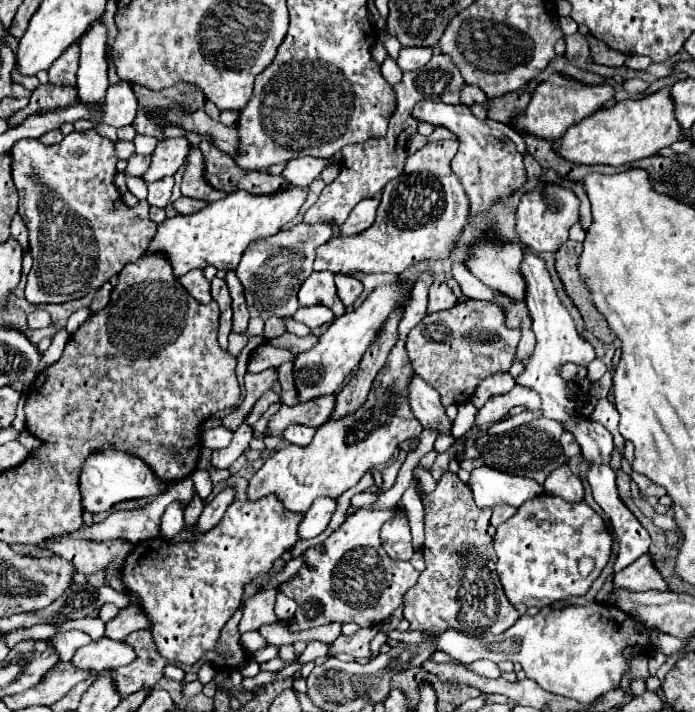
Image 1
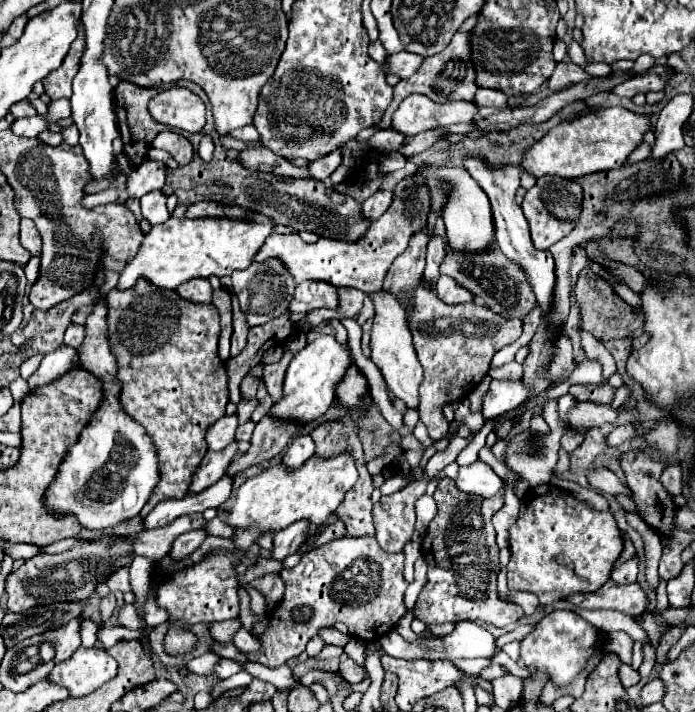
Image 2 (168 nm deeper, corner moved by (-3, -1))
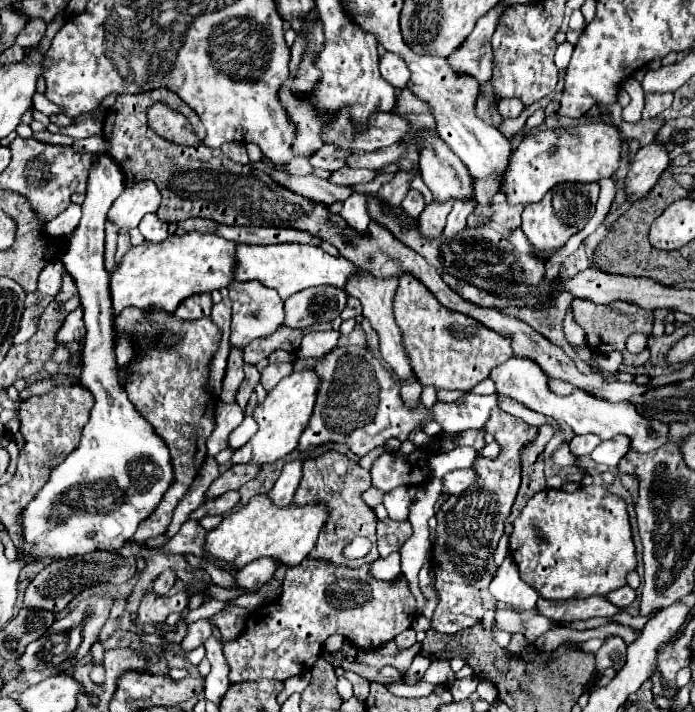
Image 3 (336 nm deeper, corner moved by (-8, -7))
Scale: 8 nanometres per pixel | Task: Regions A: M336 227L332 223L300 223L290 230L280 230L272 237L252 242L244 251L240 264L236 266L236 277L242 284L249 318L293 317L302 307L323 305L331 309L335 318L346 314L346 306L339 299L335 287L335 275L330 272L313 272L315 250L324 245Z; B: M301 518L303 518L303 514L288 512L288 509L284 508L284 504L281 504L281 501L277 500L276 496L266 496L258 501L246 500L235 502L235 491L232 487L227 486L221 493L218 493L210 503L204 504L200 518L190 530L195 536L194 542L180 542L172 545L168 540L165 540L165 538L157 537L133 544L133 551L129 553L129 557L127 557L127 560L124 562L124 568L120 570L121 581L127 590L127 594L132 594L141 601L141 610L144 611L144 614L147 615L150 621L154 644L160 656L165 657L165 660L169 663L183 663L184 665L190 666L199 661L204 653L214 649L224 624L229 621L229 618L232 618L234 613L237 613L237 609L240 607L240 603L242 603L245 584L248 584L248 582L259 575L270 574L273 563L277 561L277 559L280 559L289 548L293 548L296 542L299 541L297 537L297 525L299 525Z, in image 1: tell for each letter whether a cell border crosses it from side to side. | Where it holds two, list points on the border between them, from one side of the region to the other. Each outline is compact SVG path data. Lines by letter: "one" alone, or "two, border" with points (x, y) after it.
A: two, border (312, 271), (301, 283), (296, 294), (297, 301), (301, 305)
B: two, border (234, 502), (225, 510), (219, 521), (207, 531), (198, 532), (194, 527)

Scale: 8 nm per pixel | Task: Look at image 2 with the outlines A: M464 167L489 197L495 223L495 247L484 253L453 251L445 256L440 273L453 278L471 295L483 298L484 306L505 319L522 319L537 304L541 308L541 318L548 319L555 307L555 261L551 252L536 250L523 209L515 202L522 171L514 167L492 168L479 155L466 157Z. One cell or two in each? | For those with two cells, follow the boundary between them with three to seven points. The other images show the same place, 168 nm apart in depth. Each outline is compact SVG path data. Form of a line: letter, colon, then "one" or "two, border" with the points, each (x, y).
A: two, border (495, 246), (523, 272), (537, 303)

